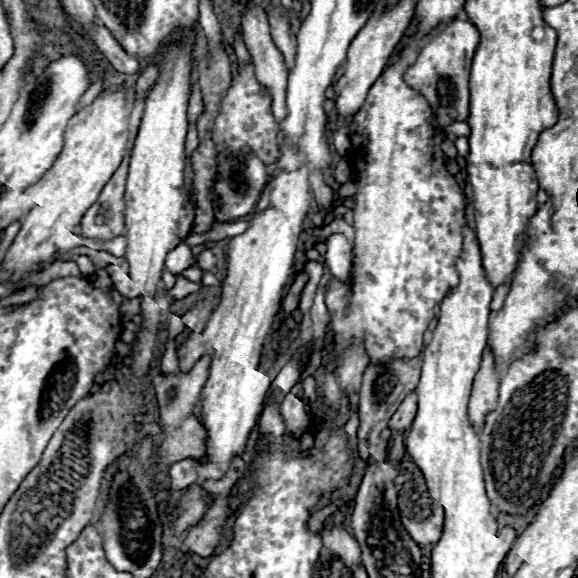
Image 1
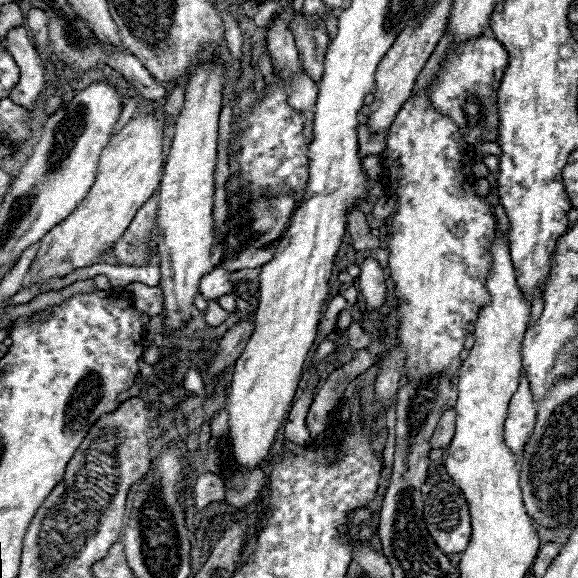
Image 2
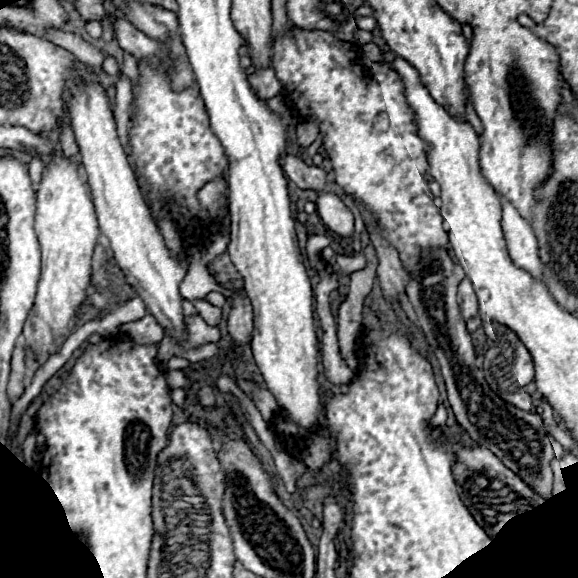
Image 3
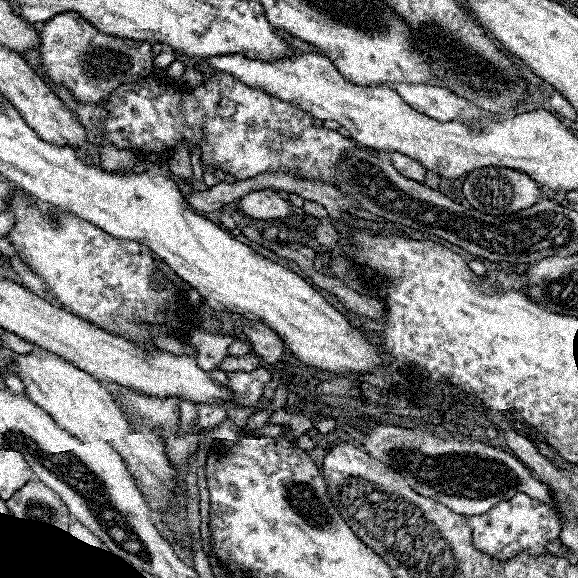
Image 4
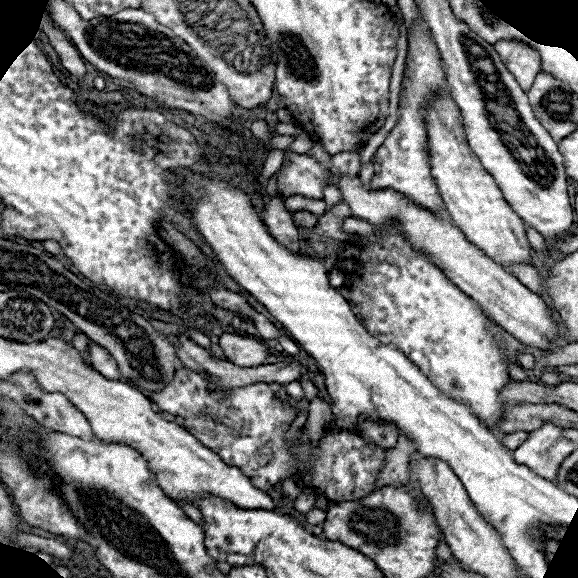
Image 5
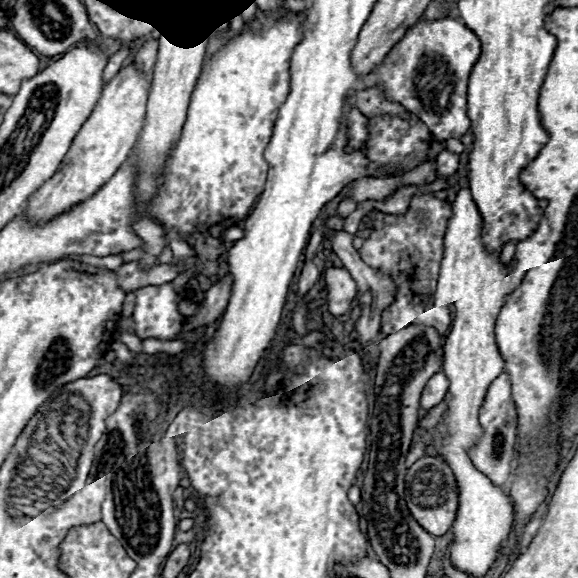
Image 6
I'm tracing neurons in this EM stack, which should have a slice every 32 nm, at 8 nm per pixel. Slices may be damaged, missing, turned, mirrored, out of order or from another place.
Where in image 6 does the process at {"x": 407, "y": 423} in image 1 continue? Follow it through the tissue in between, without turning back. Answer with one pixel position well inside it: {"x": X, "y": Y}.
{"x": 435, "y": 392}

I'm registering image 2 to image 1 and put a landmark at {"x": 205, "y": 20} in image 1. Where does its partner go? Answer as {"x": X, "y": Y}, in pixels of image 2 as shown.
{"x": 232, "y": 47}

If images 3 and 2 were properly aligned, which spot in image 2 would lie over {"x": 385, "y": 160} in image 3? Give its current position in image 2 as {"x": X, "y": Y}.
{"x": 443, "y": 266}

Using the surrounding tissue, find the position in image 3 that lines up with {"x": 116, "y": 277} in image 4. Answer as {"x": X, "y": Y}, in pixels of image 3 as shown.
{"x": 183, "y": 162}

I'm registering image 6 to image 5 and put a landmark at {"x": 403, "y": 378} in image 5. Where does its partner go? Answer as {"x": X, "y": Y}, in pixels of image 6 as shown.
{"x": 291, "y": 130}

